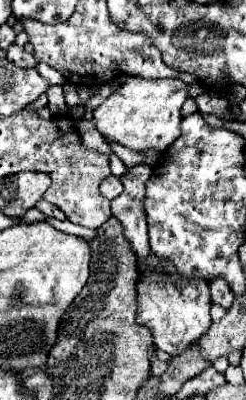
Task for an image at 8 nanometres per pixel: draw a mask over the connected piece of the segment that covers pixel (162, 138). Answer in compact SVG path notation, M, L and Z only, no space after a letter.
M130 76L116 92L112 92L96 110L94 120L100 134L120 142L130 150L166 150L176 138L180 138L182 104L188 98L188 84L178 78L146 80Z

